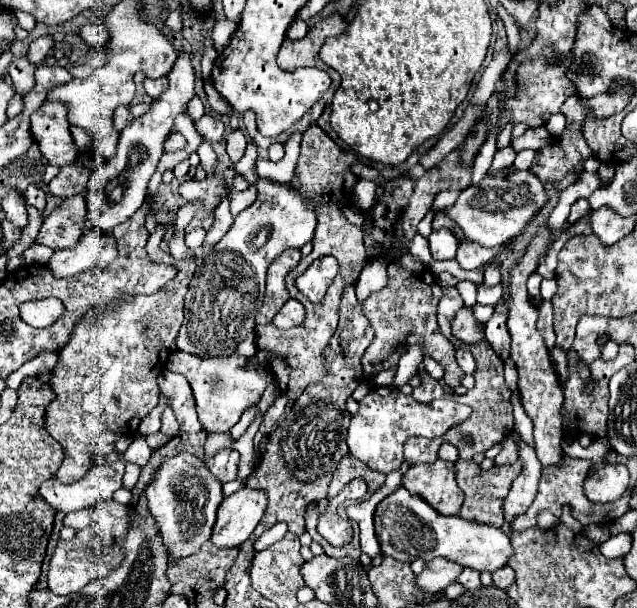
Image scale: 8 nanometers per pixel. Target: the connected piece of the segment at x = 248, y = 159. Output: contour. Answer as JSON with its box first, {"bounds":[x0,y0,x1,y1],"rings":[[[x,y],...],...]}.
{"bounds":[234,147,258,185],"rings":[[[246,147],[246,153],[238,163],[234,163],[234,173],[242,177],[248,185],[256,185],[258,175],[256,175],[256,147]]]}

